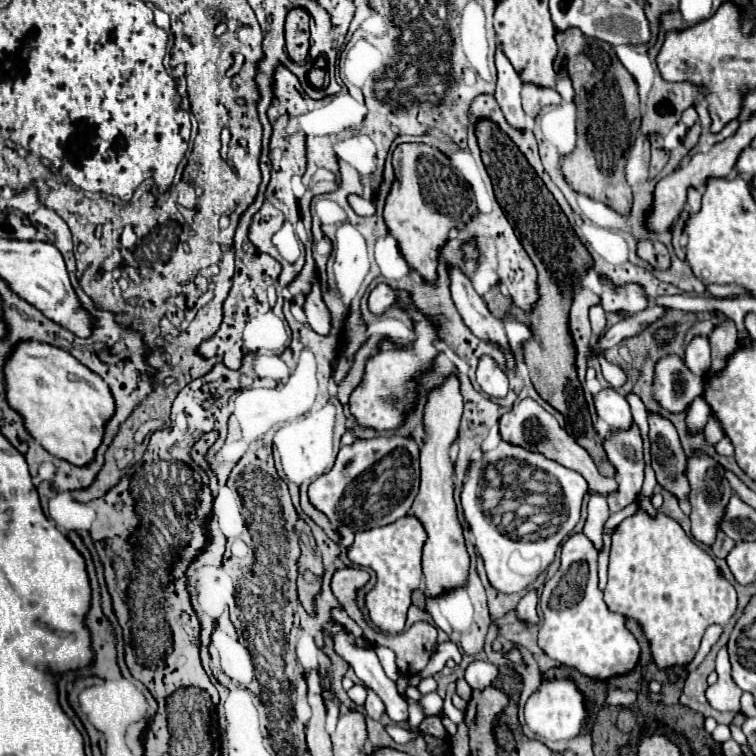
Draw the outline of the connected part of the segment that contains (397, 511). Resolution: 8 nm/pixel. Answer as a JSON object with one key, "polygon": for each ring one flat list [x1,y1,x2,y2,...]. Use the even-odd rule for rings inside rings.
{"polygon":[[382,436,356,440,350,446,342,446,332,470,310,484,308,498,336,530,346,532,350,528,356,534,358,530,386,526,406,516,418,494,418,480,418,446,412,438]]}

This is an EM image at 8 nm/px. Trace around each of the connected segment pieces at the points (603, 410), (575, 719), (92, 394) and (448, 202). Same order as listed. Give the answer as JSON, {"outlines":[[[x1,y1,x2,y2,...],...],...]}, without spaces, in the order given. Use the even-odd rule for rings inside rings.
{"outlines":[[[602,388,594,394,594,408,598,418,602,418,612,430,624,430,624,426,630,426,632,422,628,402,612,388]],[[554,680,554,682,540,684,538,694,530,696,530,700,526,702,524,714,526,714,526,724,538,736,548,738,548,740,566,740,566,738,578,736,580,724,584,722,584,716,586,716,586,706,584,706,584,698,578,692,574,682]],[[20,340,4,362,8,406,22,416,26,430,50,454,76,466,88,464,102,440,104,422,114,414,114,398,106,382,58,346]],[[422,142,398,144,392,154,392,168,394,182,384,206,386,226,392,230,396,242,400,242,400,252,408,258,412,270,426,280,434,280,438,248,456,222,466,220,476,212,474,194,450,160,440,150]]]}

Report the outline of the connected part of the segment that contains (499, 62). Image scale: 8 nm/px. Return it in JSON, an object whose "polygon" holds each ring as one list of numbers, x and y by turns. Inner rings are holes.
{"polygon":[[496,44,496,70,498,70,498,82,496,82,496,100,506,116,506,120,516,126,516,128,526,128,526,118,524,118,524,110,520,106,520,86,522,80,516,74,516,70,512,68,512,64,508,62,508,58,502,52,502,46]]}

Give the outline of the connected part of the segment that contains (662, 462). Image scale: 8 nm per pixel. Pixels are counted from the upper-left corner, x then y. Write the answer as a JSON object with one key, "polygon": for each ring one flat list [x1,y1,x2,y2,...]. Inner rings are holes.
{"polygon":[[648,412,650,460,656,482,678,500,690,498,690,482,686,476,686,454,674,424,658,412]]}

